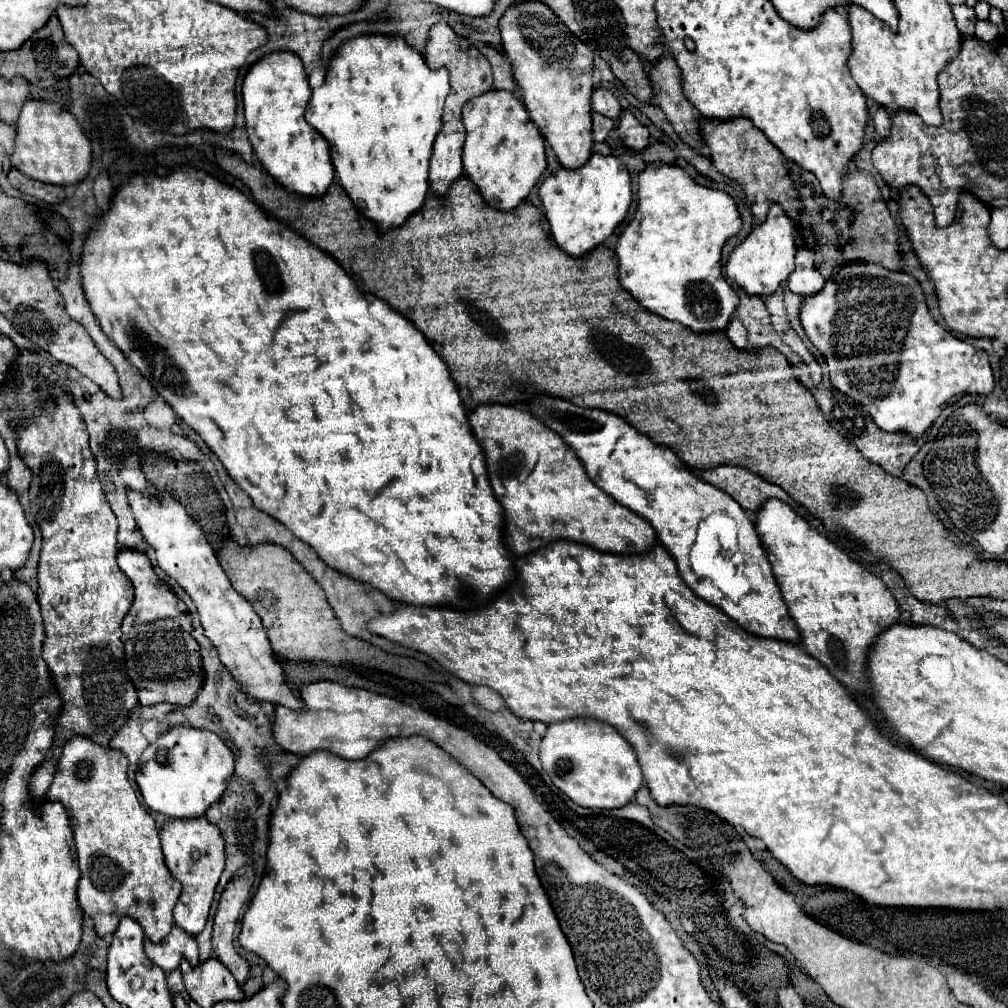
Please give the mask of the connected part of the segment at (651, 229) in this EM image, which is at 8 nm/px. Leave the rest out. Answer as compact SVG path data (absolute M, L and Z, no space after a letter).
M647 164L639 174L639 208L635 218L617 238L619 256L619 282L621 286L649 312L679 322L695 334L701 332L723 332L731 322L739 296L727 284L721 270L721 252L731 236L741 230L741 218L735 200L723 190L711 190L695 184L691 176L669 164Z

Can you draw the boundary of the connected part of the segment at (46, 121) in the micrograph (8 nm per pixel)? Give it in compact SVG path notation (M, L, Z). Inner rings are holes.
M25 102L17 122L15 152L11 156L11 162L17 170L21 170L25 176L37 182L73 186L85 180L85 176L89 174L91 154L91 142L71 112L67 112L63 106L55 102Z

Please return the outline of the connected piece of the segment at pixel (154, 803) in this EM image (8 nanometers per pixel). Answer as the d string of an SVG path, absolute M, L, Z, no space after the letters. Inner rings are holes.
M179 724L179 726L171 726L165 734L161 734L155 742L151 742L145 748L145 752L139 758L139 770L135 780L149 810L161 812L167 818L199 818L225 792L233 776L233 760L235 760L233 752L229 752L229 746L215 732Z

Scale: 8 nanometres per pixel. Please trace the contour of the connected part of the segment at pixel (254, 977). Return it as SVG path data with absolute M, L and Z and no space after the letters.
M253 966L251 968L251 974L249 974L249 980L243 984L245 996L253 996L253 994L257 994L261 990L261 986L263 986L261 976L263 976L263 970L259 966Z

